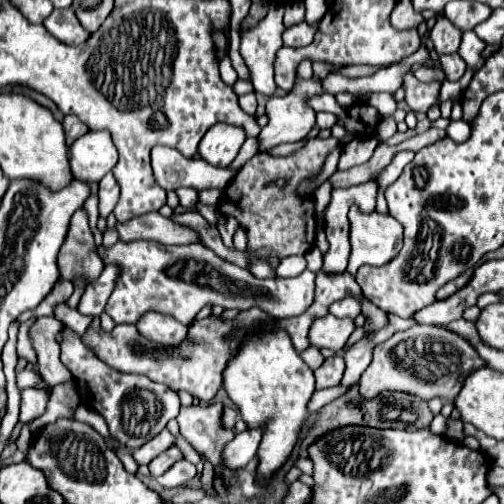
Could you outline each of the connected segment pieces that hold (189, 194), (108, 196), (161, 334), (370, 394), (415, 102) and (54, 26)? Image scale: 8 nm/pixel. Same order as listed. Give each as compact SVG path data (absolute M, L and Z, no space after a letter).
M181 187L181 189L177 191L177 195L179 195L179 201L181 201L181 205L183 205L185 209L191 209L191 207L197 205L197 193L195 193L193 189Z
M109 173L99 181L99 217L109 217L119 199L119 185Z
M147 311L137 323L137 331L143 337L161 343L161 345L177 345L187 337L187 327L175 321L171 315L163 315L157 311Z
M415 325L413 329L395 333L391 339L375 347L373 361L359 381L359 393L363 399L377 399L387 391L399 391L423 401L429 401L433 397L455 401L455 393L459 393L463 387L465 377L485 365L487 363L479 357L475 347L465 337L459 337L457 333L443 327Z
M407 73L403 87L405 87L405 101L413 111L427 113L433 105L439 103L439 89L441 89L439 81L421 83L413 77L413 73Z
M55 9L45 19L43 25L53 37L57 37L61 43L67 43L67 45L81 45L91 35L87 33L87 29L81 27L73 9Z

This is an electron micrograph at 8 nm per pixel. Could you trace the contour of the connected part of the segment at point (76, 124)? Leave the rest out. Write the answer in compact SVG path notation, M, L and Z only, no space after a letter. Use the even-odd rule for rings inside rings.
M67 115L63 119L63 129L65 129L65 141L67 141L67 147L71 147L71 143L75 139L79 139L81 135L85 135L89 129L87 125L83 125L75 115Z

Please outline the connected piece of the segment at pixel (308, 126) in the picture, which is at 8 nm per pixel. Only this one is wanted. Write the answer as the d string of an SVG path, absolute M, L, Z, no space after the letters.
M295 77L295 85L287 95L283 95L283 97L273 95L267 101L269 123L259 133L259 149L275 147L279 143L289 143L289 141L301 141L303 137L307 137L307 133L315 127L315 111L307 105L307 101L309 101L309 97L315 97L321 93L323 93L323 85L321 85L319 77L311 77L311 79Z

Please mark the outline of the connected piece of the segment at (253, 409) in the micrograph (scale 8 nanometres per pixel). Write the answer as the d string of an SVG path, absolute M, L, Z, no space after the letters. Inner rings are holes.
M265 327L265 333L263 329L255 329L255 333L249 335L241 349L231 357L223 373L223 387L237 405L247 429L263 431L257 451L257 485L265 487L289 459L299 441L301 427L309 417L307 403L315 391L313 371L295 351L289 335L283 333L283 329Z

